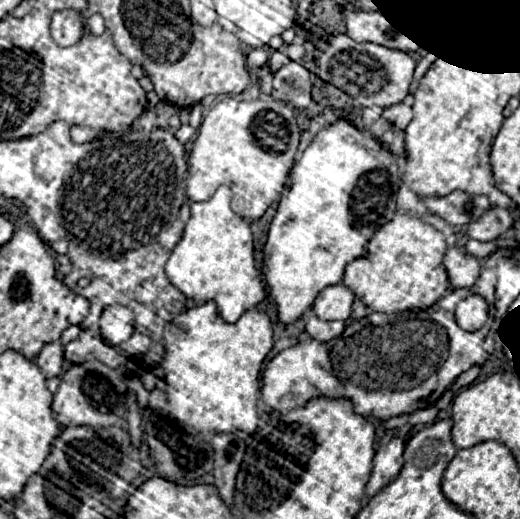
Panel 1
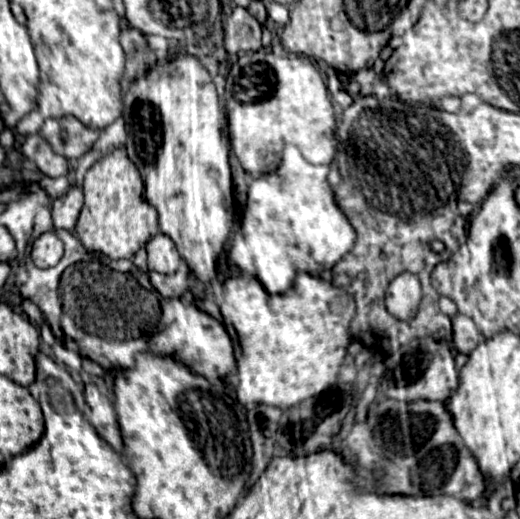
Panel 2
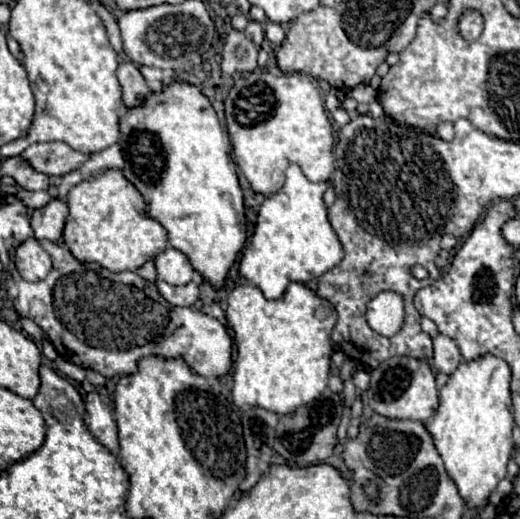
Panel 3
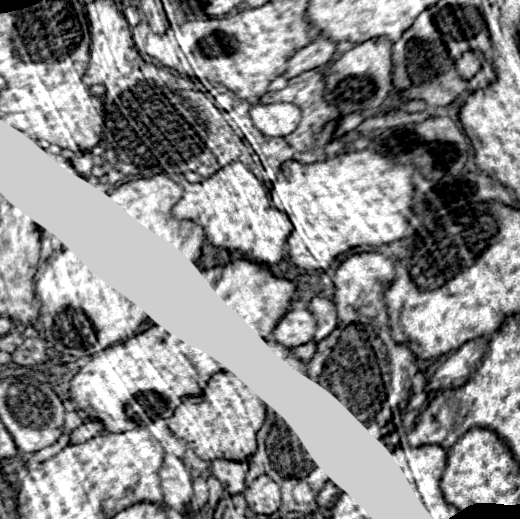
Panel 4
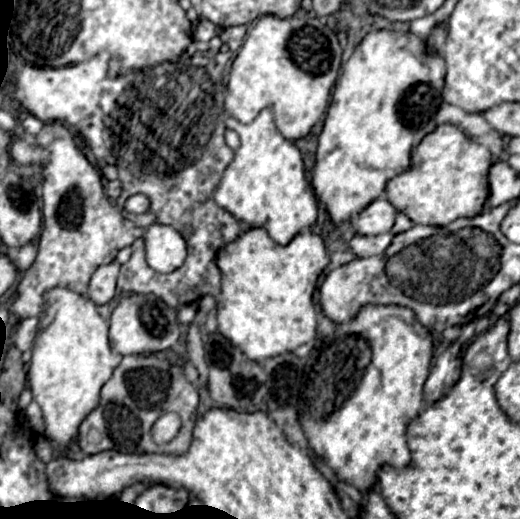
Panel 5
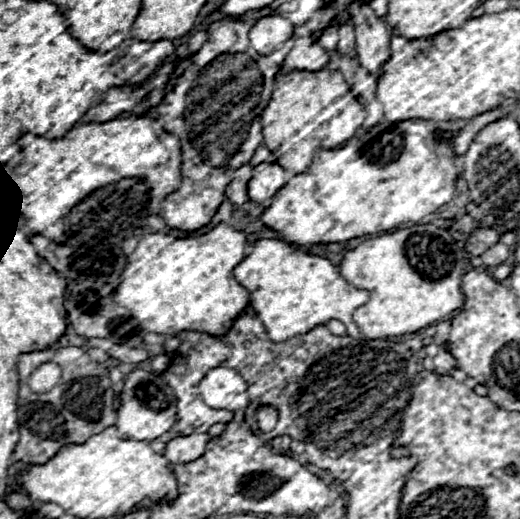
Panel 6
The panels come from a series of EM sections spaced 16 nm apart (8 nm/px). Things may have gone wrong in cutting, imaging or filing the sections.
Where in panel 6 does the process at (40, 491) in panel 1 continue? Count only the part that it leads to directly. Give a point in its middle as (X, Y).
(81, 404)

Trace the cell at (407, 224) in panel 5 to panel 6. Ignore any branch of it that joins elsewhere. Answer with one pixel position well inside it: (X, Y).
(263, 155)

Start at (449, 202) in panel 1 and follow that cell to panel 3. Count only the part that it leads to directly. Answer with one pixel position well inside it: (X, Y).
(57, 158)

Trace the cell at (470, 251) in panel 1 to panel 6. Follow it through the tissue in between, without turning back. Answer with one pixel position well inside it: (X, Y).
(327, 40)

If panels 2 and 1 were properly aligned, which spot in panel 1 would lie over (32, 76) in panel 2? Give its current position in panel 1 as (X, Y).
(495, 163)

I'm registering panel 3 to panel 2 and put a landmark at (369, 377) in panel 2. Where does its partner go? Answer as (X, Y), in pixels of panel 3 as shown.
(354, 388)

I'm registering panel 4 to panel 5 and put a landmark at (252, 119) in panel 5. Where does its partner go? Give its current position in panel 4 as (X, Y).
(180, 195)

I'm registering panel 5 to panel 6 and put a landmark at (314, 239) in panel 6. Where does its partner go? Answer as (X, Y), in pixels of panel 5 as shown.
(320, 166)

